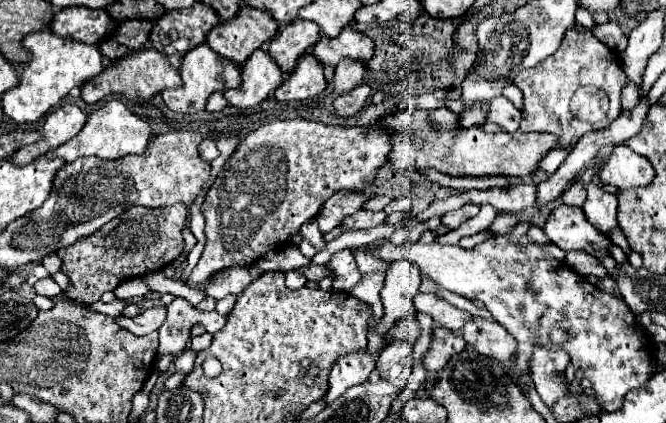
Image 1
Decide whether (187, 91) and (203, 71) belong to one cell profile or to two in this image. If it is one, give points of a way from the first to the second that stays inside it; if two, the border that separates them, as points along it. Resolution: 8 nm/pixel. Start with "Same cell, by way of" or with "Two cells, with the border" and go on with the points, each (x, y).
Same cell, by way of (201, 87)

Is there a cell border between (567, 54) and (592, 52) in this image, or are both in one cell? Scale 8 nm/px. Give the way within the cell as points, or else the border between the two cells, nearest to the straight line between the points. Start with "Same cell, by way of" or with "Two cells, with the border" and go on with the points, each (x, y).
Same cell, by way of (580, 57)

